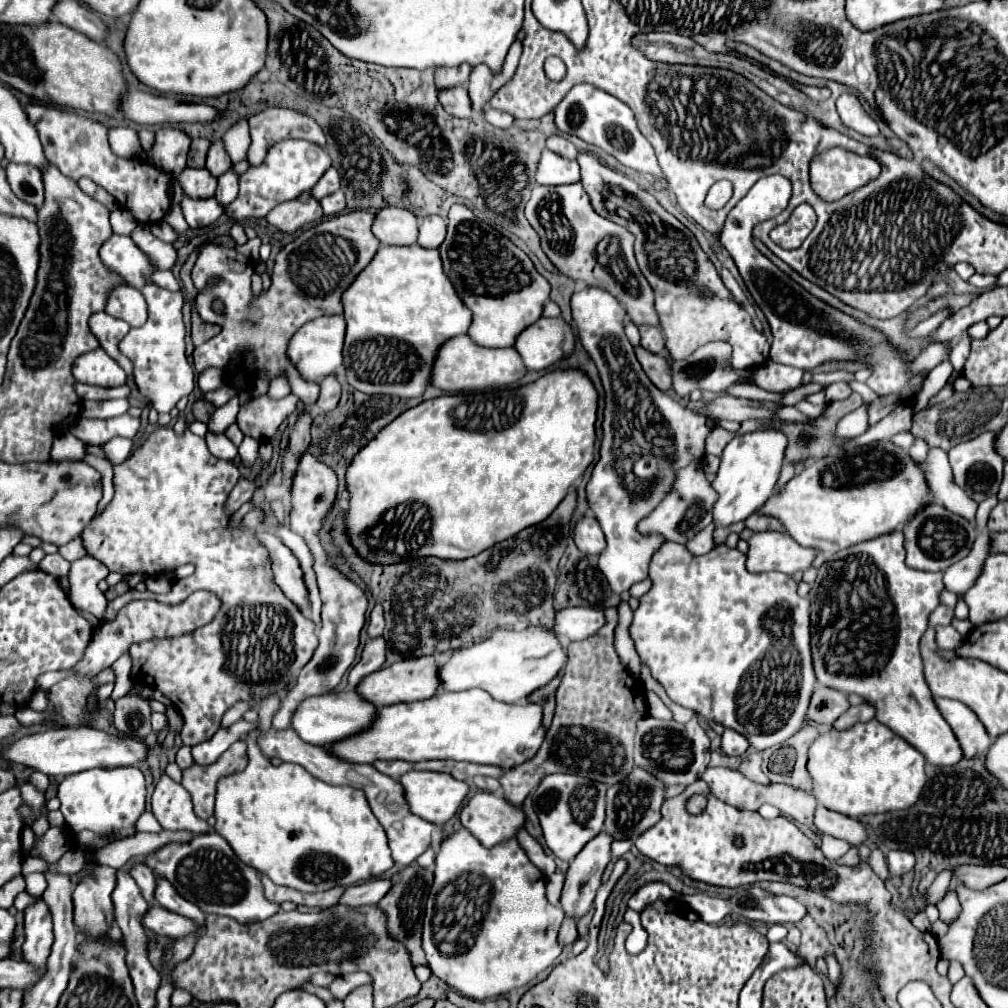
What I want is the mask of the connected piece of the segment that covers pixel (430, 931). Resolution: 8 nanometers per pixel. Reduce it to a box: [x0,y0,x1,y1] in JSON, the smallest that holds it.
[422,828,564,1000]

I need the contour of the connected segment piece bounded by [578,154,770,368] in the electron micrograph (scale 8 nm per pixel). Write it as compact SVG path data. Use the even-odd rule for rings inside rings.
M580 154L578 164L582 170L582 186L584 186L586 194L590 196L594 210L600 216L624 226L626 230L630 230L636 236L636 244L634 244L636 260L638 260L638 266L640 266L644 278L648 280L648 284L654 290L654 296L656 296L654 306L660 316L660 326L666 336L666 348L670 352L670 358L684 360L690 354L694 354L696 348L704 346L708 342L724 340L732 346L734 364L738 368L760 366L758 358L769 356L770 344L765 335L756 332L750 316L732 300L732 296L726 290L726 286L722 284L714 264L700 248L694 234L678 218L674 218L670 212L666 212L652 194L640 190L636 186L636 182L632 182L624 174L614 172L608 166L600 164L600 160L596 156ZM612 188L620 188L626 198L634 200L634 204L624 202L622 192L614 192L614 194L618 194L620 200L614 210L608 210L604 190L612 190Z

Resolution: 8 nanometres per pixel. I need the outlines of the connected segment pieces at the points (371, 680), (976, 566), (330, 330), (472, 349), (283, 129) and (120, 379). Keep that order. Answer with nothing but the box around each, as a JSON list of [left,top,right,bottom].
[[356,656,438,706],[944,532,990,594],[288,316,346,382],[430,336,526,393],[248,108,326,166],[72,348,126,386]]

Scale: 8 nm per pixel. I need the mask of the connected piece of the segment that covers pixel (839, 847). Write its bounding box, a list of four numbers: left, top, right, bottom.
[822,836,850,860]

